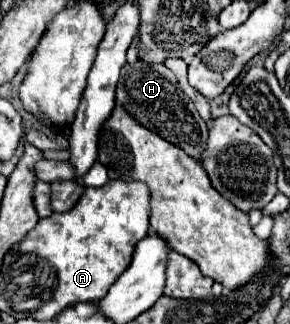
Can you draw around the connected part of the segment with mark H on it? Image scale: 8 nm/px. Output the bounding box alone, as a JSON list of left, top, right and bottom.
[117,60,209,160]

